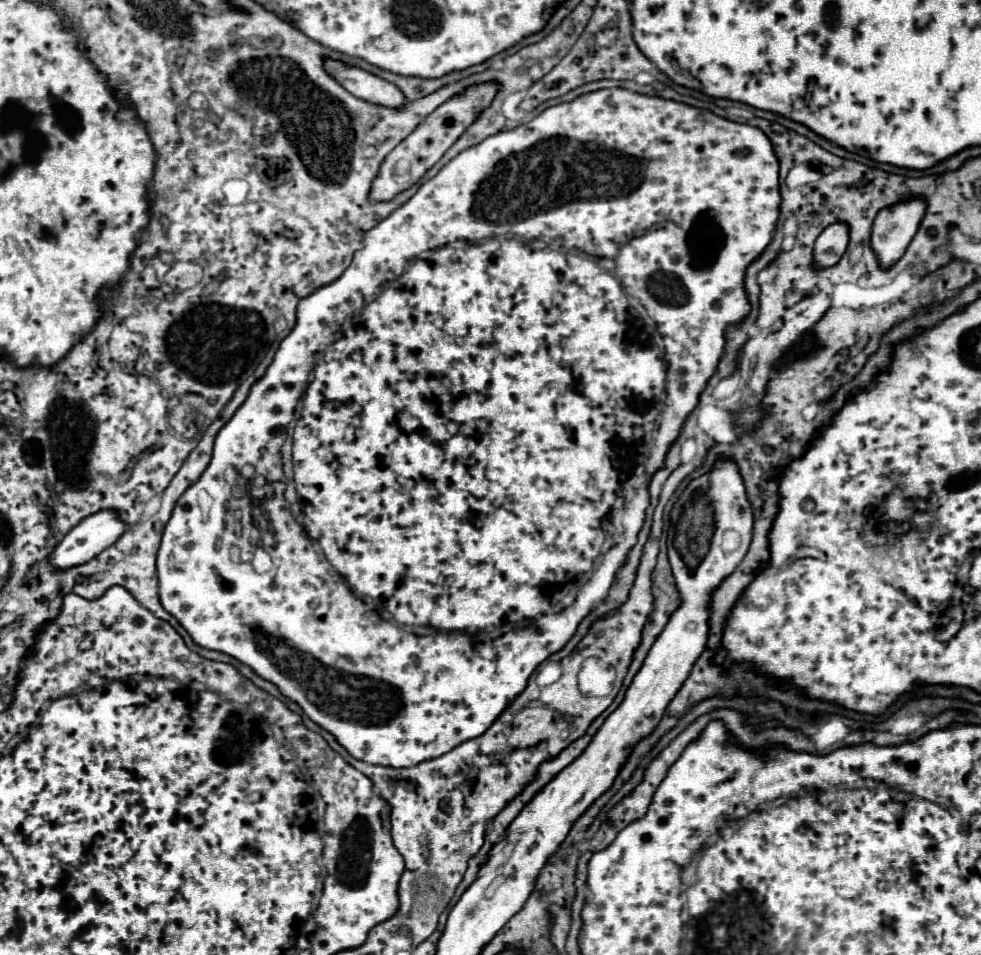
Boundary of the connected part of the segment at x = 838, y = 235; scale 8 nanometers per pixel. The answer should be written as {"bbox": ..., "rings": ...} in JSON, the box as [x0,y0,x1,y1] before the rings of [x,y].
{"bbox":[814,223,850,267],"rings":[[[832,223],[828,225],[814,245],[814,263],[818,267],[830,267],[840,261],[840,257],[846,253],[850,241],[850,231],[846,223]]]}

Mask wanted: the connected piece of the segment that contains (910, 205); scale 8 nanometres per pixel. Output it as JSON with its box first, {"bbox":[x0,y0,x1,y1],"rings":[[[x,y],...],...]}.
{"bbox":[870,197,926,267],"rings":[[[922,197],[898,201],[896,205],[884,207],[876,215],[870,243],[876,255],[880,257],[882,267],[890,267],[904,255],[924,215],[926,201]]]}

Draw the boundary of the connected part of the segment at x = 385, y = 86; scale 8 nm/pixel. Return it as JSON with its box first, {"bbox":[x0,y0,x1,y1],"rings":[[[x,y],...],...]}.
{"bbox":[324,59,406,109],"rings":[[[326,59],[324,71],[332,79],[336,79],[346,91],[350,91],[354,97],[370,101],[374,105],[386,105],[386,107],[398,109],[406,101],[402,91],[396,85],[392,85],[392,83],[388,83],[388,81],[384,81],[384,79],[380,79],[356,65]]]}

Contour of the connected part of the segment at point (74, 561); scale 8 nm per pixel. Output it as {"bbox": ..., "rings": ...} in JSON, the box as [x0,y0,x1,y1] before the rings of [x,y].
{"bbox":[50,511,126,569],"rings":[[[98,511],[86,519],[82,519],[54,549],[54,557],[50,557],[52,565],[58,569],[68,569],[80,563],[94,559],[98,553],[114,545],[122,533],[126,531],[126,523],[120,519],[116,511]]]}

